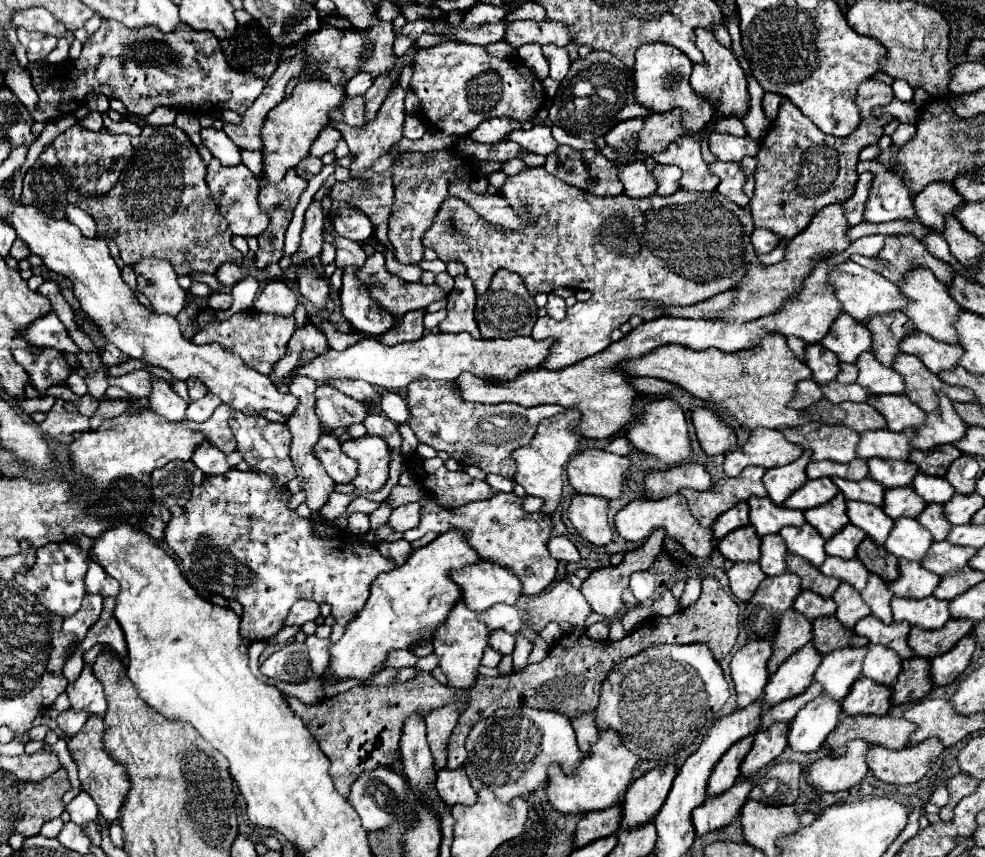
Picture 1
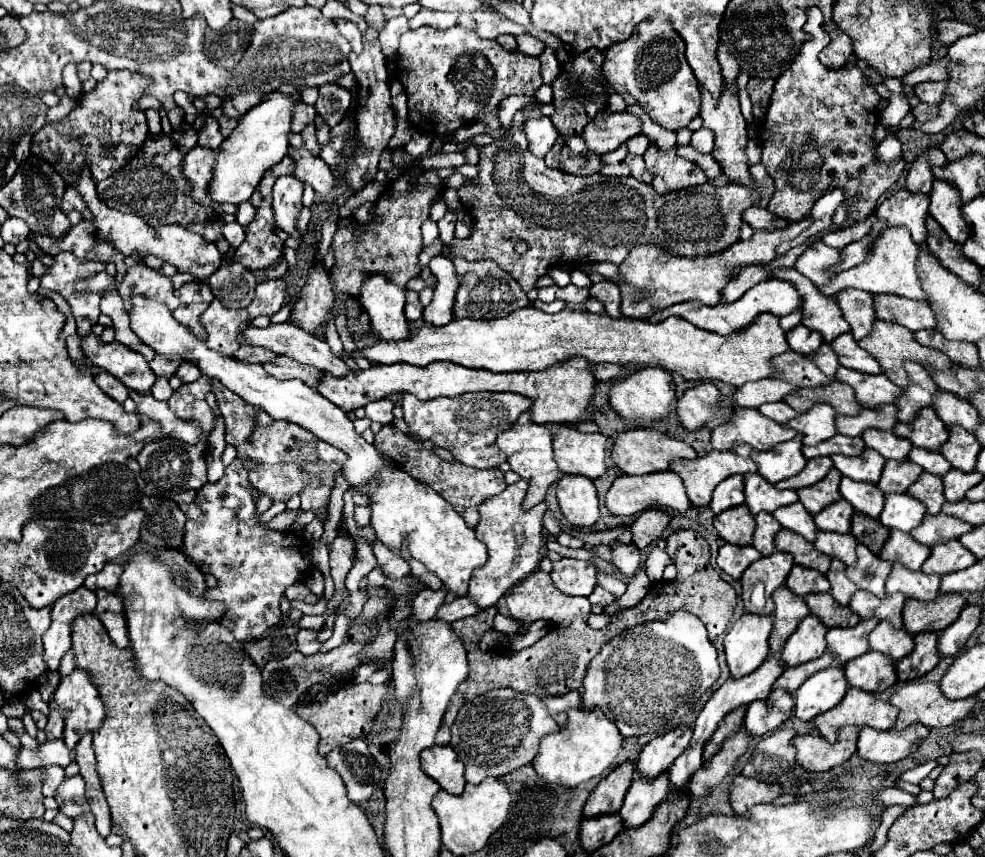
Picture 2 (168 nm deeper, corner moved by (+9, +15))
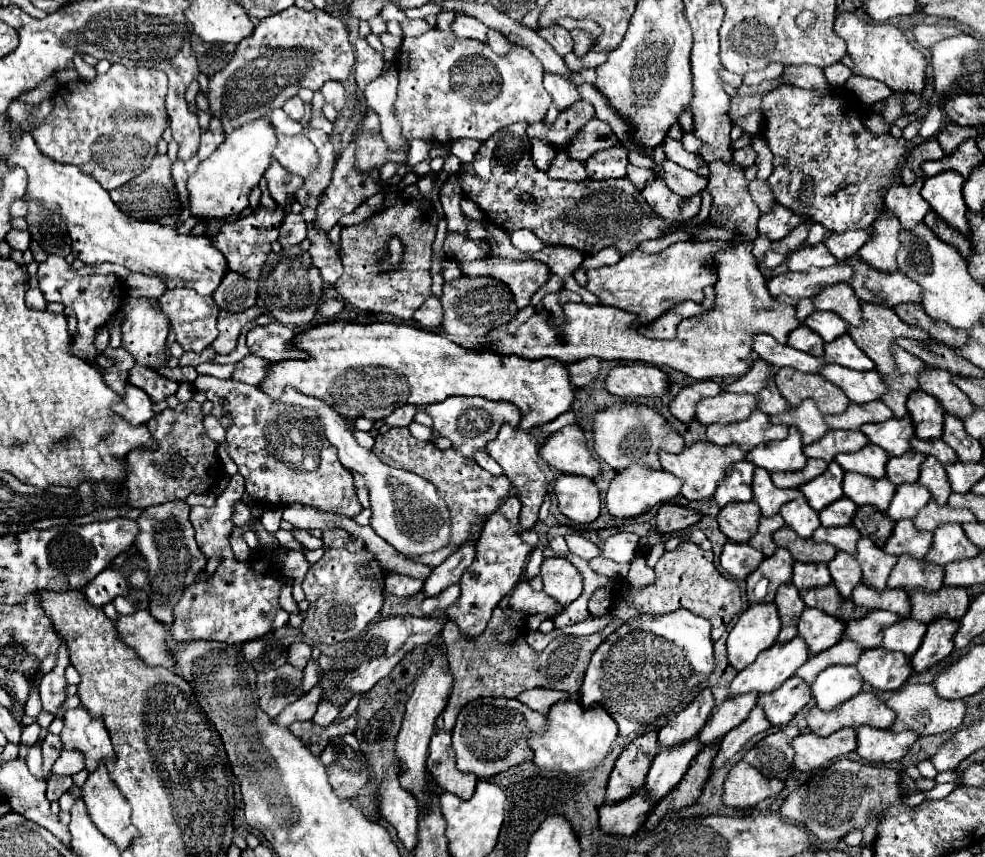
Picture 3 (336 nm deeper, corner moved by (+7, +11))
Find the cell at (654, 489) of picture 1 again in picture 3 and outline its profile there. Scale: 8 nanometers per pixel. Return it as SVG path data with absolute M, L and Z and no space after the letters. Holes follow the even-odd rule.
M617 403L607 409L597 411L593 419L593 449L595 453L615 471L629 467L631 463L639 463L649 469L661 469L657 451L663 449L667 453L679 453L683 449L681 435L665 421L655 409L641 403Z

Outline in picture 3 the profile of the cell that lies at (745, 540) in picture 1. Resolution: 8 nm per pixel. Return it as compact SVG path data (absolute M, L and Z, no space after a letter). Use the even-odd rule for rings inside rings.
M749 501L749 503L725 505L719 511L717 521L721 531L729 537L729 541L747 543L757 533L759 517L761 517L759 505L755 501Z

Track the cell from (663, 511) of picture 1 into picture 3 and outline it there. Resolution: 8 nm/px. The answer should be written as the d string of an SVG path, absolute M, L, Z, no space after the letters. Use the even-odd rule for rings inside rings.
M629 465L627 469L619 471L611 485L609 485L609 491L607 491L607 509L613 517L619 517L619 519L625 519L625 517L637 517L641 513L647 513L651 507L659 505L659 503L669 503L669 501L675 501L681 493L681 481L667 473L667 471L653 471L653 469L647 469L647 467L641 467L641 465Z

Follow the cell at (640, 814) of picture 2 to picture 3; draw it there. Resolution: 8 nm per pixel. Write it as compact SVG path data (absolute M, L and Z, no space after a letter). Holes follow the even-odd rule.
M699 739L687 741L687 745L675 745L675 749L661 749L653 759L649 775L645 779L645 789L649 795L659 801L663 799L685 775L691 759L701 751Z

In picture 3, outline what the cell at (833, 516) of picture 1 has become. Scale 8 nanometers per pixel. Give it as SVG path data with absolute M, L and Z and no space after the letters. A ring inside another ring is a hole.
M833 461L833 463L829 463L829 467L823 475L815 477L809 483L803 483L799 489L807 497L809 505L815 511L821 511L823 507L827 507L833 501L837 501L839 497L843 497L841 481L843 481L843 469L839 467L839 463Z

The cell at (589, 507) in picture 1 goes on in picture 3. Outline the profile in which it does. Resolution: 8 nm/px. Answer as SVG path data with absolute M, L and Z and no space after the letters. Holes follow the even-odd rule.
M561 475L555 481L555 497L559 511L573 523L591 523L599 517L601 497L595 483L579 475Z

